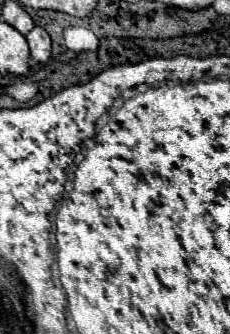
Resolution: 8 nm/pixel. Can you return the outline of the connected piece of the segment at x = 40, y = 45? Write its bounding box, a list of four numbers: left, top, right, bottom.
[26,26,52,62]

